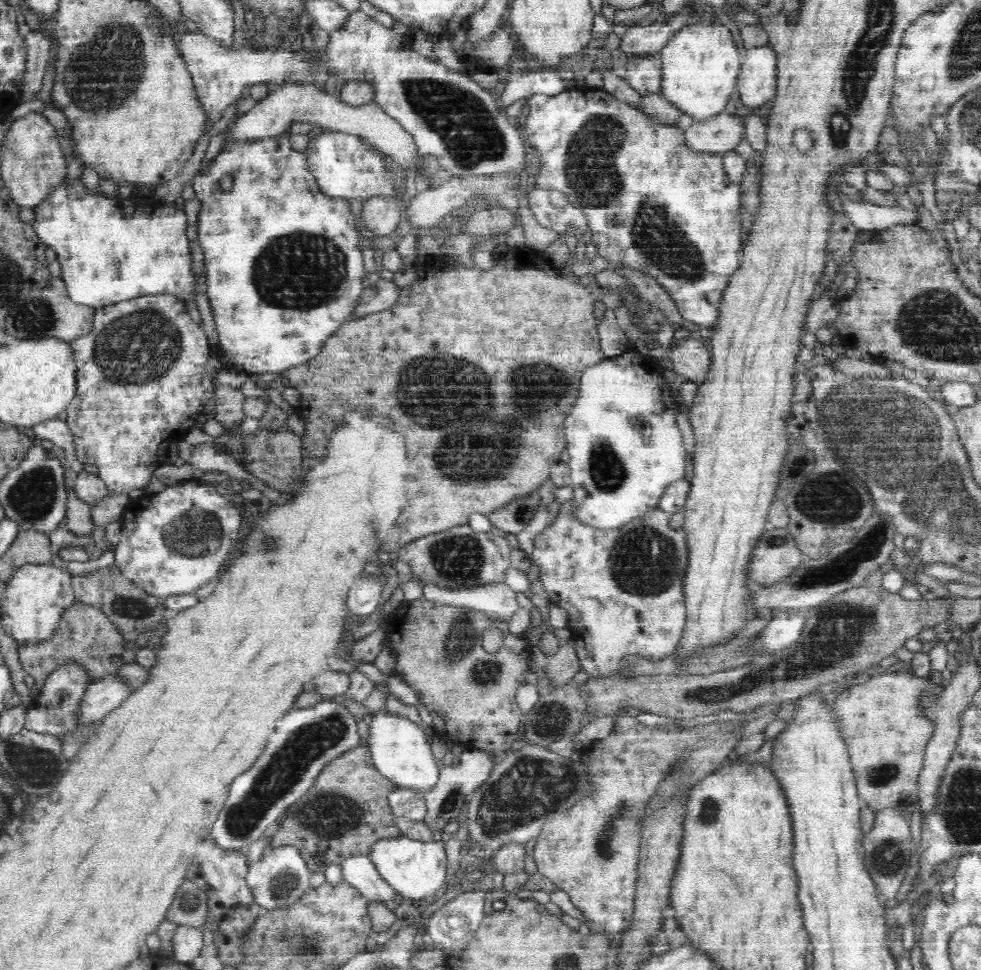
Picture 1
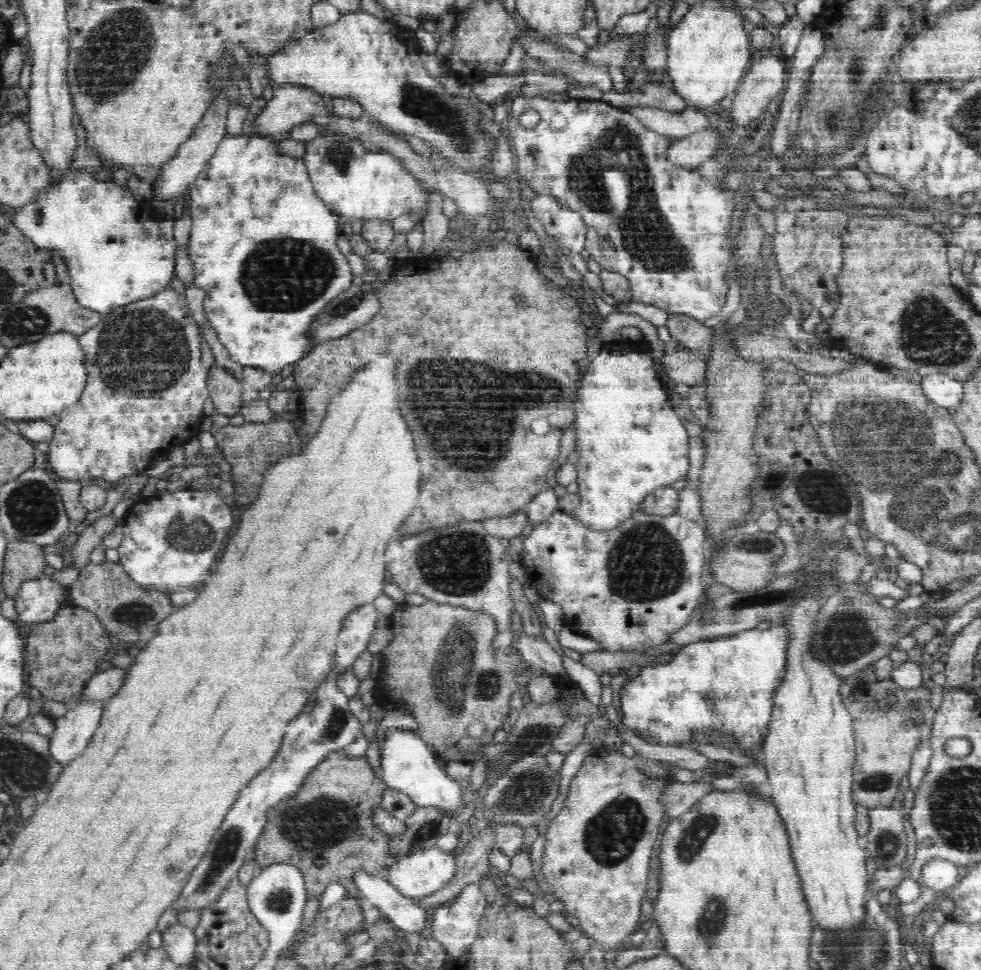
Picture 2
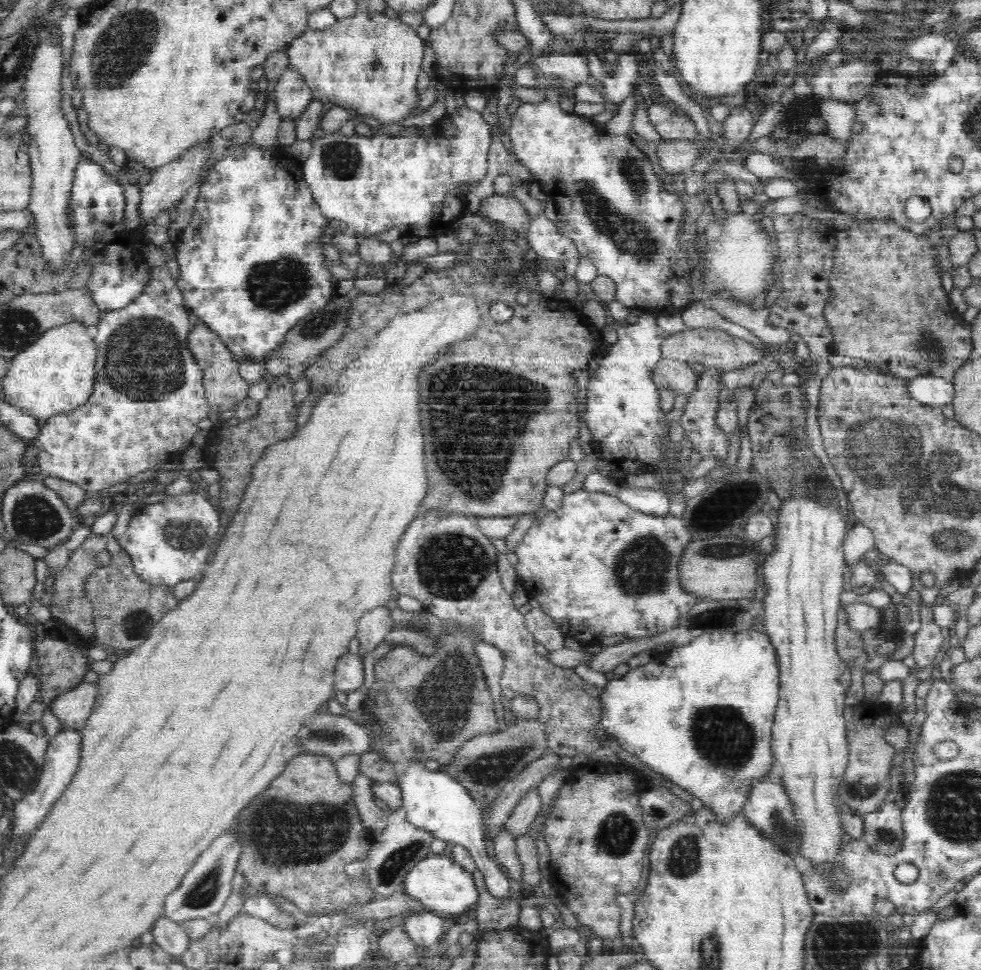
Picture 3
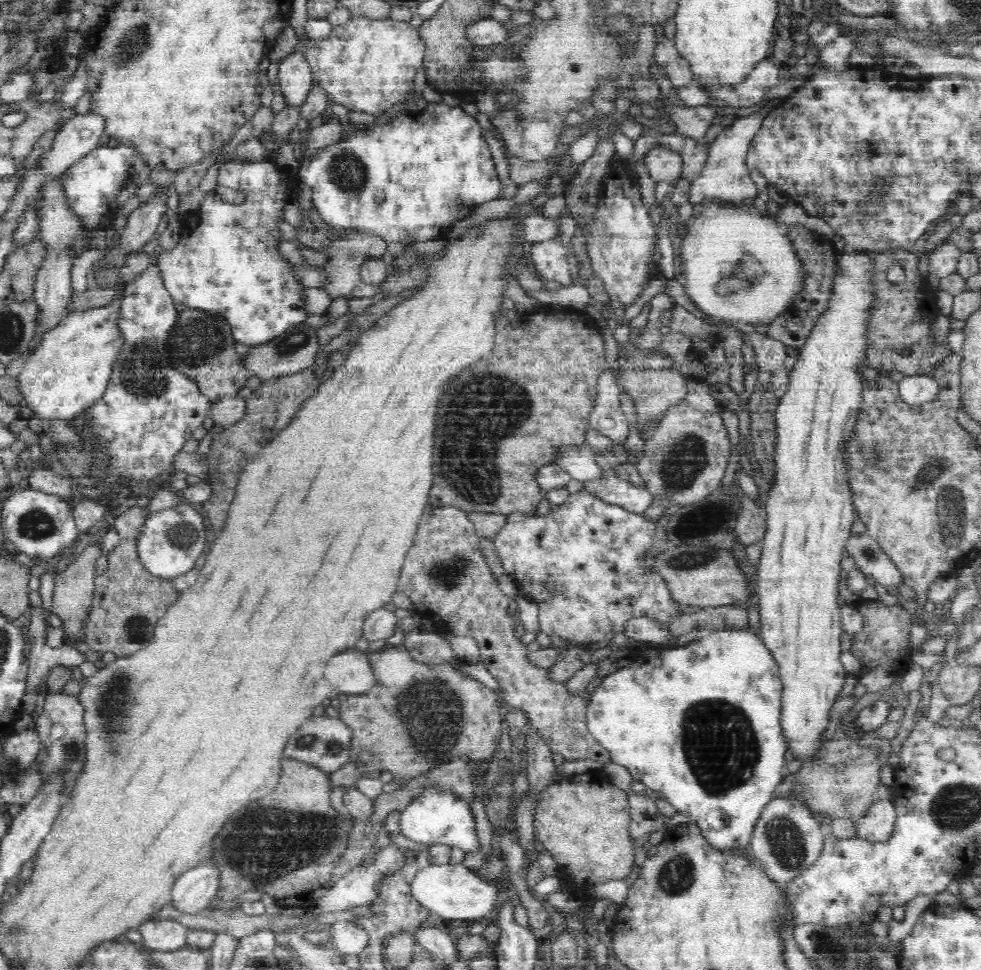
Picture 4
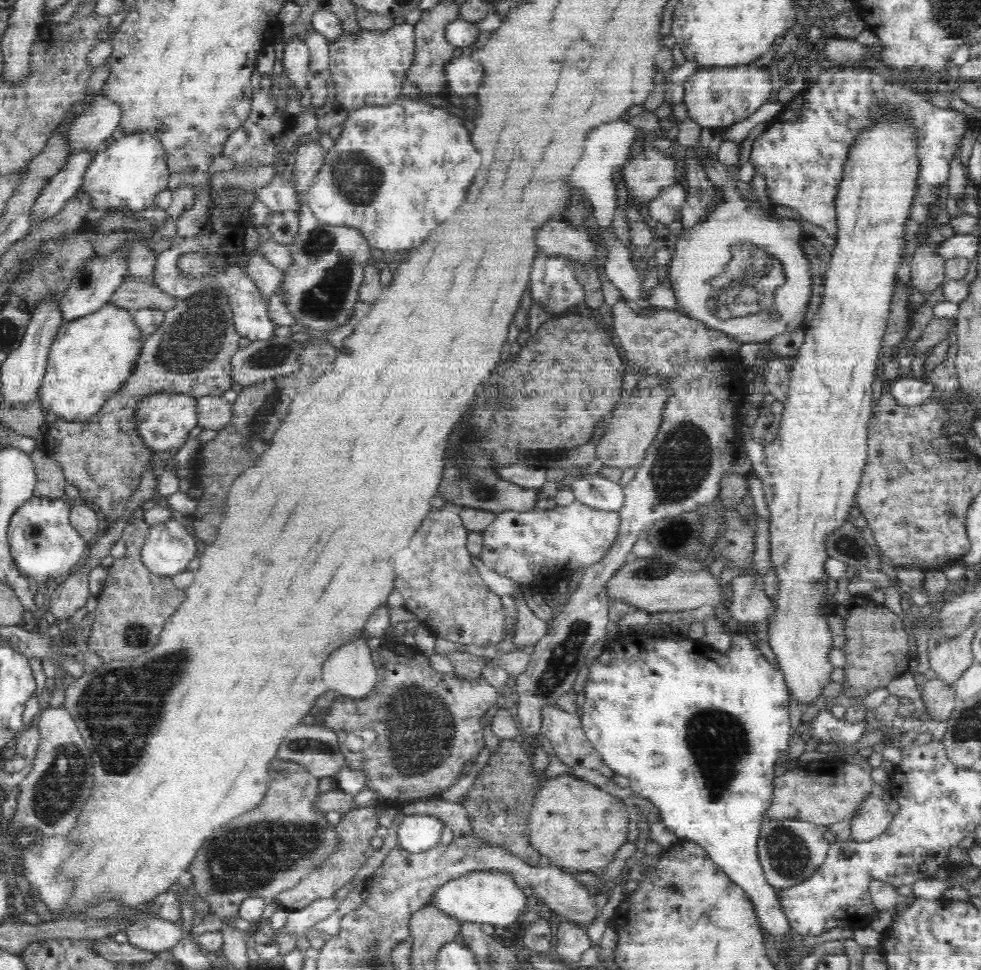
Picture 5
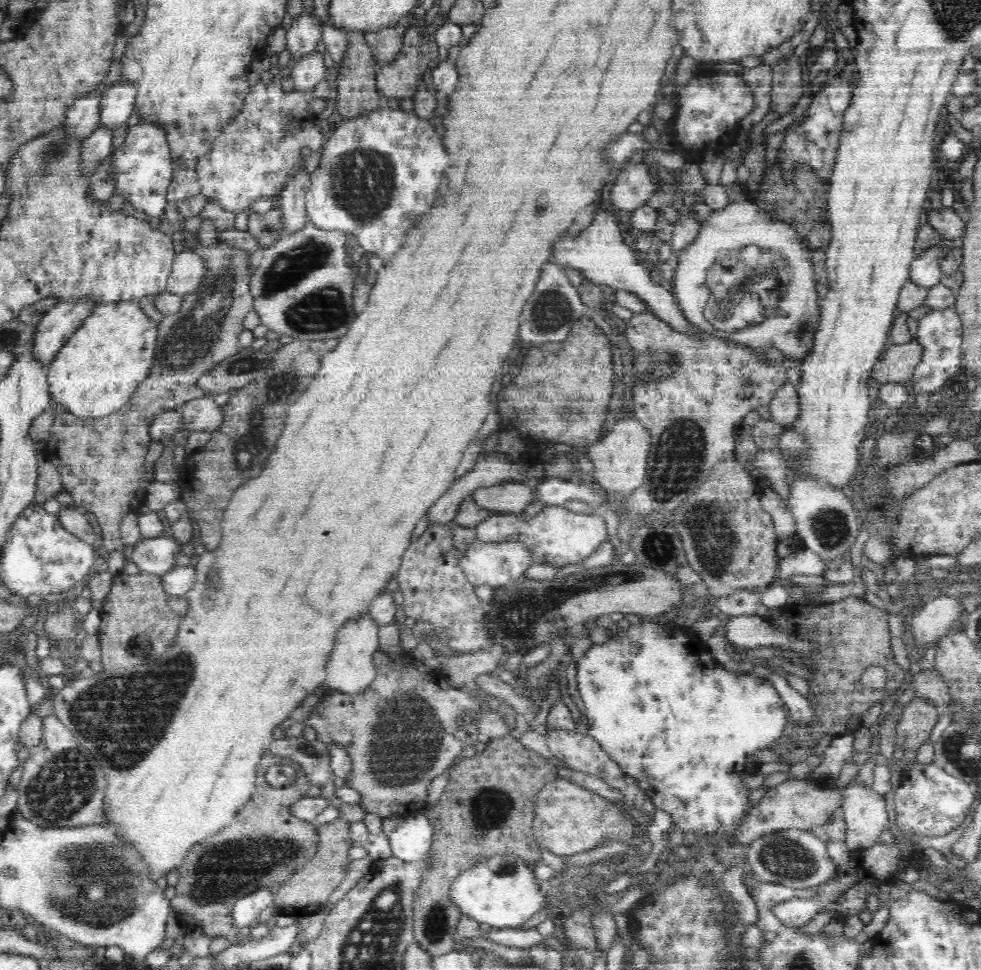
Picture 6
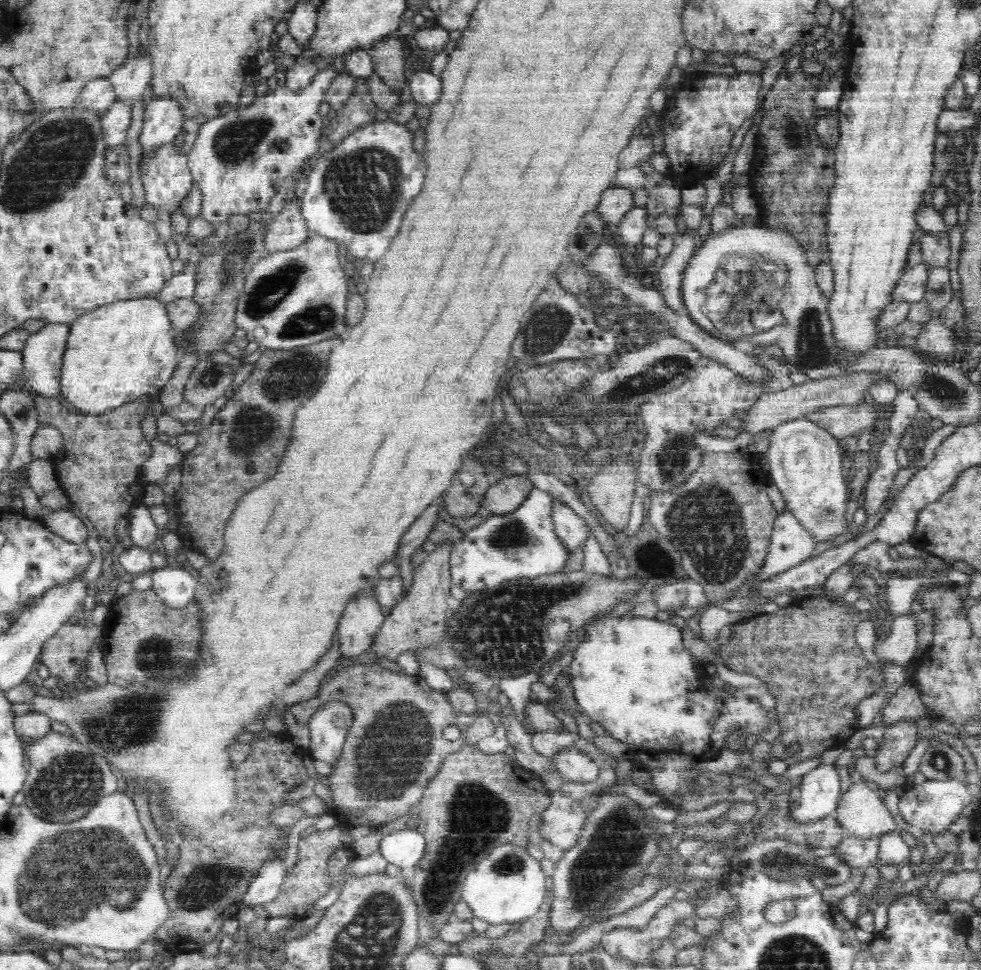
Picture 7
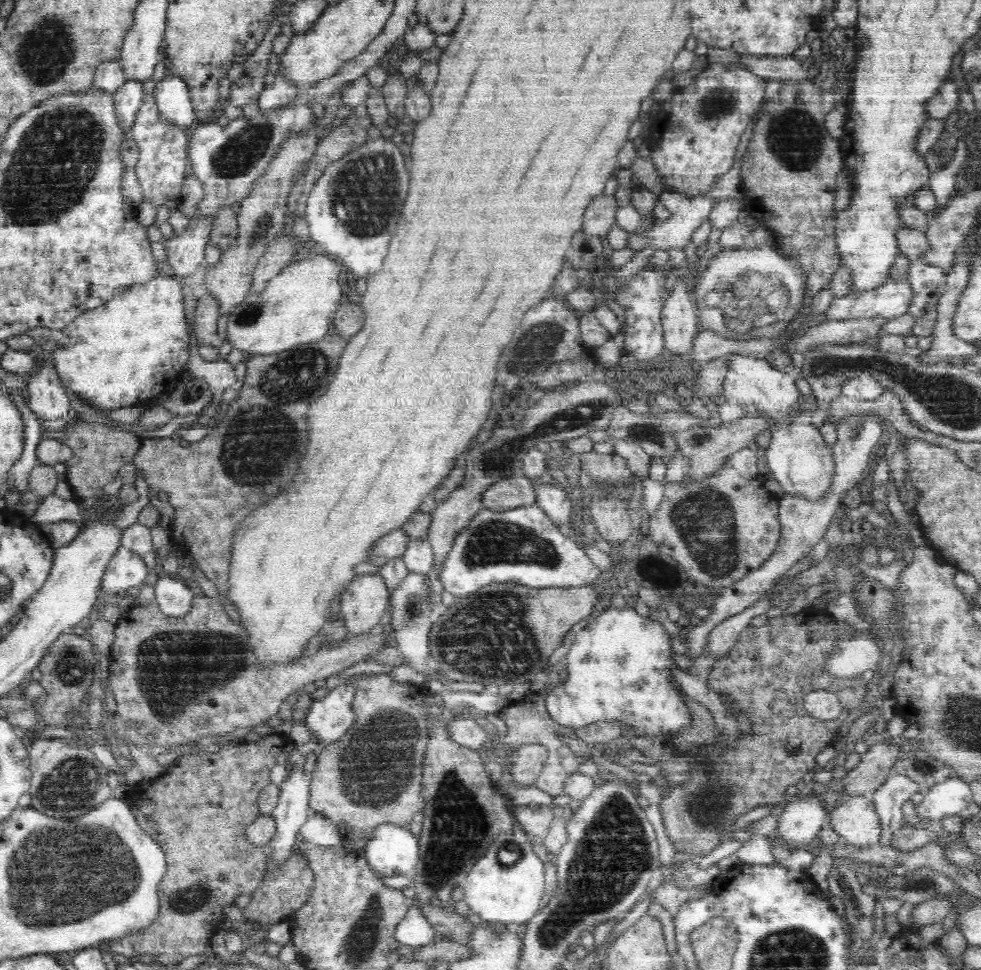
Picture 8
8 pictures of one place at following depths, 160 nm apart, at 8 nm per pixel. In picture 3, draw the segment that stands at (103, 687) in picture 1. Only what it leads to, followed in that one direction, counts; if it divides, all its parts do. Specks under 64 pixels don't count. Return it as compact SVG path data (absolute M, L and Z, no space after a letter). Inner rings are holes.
M71 728L60 729L60 732L49 742L45 763L41 770L42 776L40 776L36 788L19 801L13 802L14 825L10 826L9 830L9 838L13 846L14 837L26 836L24 840L27 840L28 836L40 826L40 820L44 820L48 810L52 810L52 804L58 800L58 796L62 796L64 788L70 784L70 780L78 768L78 760L80 760L81 732L82 730L72 730Z

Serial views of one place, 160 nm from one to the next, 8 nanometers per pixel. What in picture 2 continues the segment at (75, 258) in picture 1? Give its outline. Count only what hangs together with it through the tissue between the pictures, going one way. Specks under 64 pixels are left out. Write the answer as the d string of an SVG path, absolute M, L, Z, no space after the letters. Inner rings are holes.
M70 172L52 186L48 186L37 200L16 208L11 221L14 227L30 239L37 247L60 254L62 262L70 270L71 286L78 304L92 311L108 314L116 308L154 296L172 284L174 276L174 225L172 220L164 220L158 226L158 236L118 236L118 228L130 220L138 220L138 203L126 186L118 186L111 181L100 182L96 174Z

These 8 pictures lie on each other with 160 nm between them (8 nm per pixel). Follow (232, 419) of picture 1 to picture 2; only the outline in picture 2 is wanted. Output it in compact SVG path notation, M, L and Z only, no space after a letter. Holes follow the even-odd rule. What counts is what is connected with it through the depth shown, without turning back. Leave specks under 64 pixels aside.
M217 364L207 369L207 389L214 405L214 413L232 417L242 408L240 381Z

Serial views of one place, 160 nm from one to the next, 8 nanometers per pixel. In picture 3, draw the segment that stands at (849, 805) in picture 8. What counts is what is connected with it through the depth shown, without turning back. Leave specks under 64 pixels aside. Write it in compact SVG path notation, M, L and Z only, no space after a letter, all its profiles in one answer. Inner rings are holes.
M892 800L886 801L874 812L869 812L862 817L865 827L861 838L874 854L891 855L902 848L901 809Z

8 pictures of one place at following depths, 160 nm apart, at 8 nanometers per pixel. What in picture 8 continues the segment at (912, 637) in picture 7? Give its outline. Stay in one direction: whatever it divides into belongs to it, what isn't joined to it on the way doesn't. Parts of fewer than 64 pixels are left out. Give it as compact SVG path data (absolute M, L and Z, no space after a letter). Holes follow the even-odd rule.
M860 631L859 634L852 635L850 640L840 640L836 654L828 660L828 673L832 673L836 679L859 676L871 669L876 670L883 657L883 646L877 644L866 632Z

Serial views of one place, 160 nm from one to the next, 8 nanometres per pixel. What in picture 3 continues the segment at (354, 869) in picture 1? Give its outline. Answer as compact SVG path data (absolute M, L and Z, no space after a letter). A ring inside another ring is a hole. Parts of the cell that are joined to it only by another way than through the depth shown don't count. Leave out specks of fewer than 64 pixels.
M432 911L414 913L401 925L405 932L417 945L432 946L443 940L449 920Z

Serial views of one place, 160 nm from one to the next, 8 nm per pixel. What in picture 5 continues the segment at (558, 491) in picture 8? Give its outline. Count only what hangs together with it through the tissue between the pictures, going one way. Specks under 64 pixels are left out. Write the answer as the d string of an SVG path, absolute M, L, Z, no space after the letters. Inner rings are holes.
M578 500L564 506L557 505L553 509L536 508L526 512L507 510L497 513L494 522L481 532L483 549L480 558L486 568L518 582L522 592L538 592L544 599L546 593L551 595L557 592L556 584L568 584L571 576L579 571L579 568L585 572L588 567L606 556L618 538L619 522L617 511L592 508Z

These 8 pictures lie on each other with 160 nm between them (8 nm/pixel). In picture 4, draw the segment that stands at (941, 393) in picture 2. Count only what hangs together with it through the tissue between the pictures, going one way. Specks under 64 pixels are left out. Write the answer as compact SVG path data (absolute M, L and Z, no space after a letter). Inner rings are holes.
M928 374L904 375L897 384L900 398L910 405L932 402L940 392L940 385Z

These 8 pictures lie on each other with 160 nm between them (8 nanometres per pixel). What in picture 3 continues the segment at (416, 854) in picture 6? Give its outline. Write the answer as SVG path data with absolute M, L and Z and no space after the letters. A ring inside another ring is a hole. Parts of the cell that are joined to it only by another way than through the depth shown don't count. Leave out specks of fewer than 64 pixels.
M412 762L406 774L400 778L399 788L402 790L405 820L415 824L422 830L433 834L433 838L440 838L450 844L463 846L474 859L476 866L482 872L488 892L498 900L510 900L512 896L511 883L502 873L498 862L488 858L486 853L486 839L483 828L483 804L472 799L468 790L442 771L424 770L422 762Z

